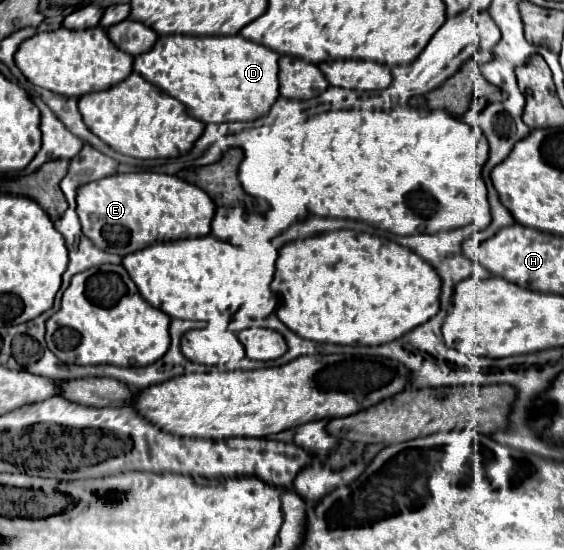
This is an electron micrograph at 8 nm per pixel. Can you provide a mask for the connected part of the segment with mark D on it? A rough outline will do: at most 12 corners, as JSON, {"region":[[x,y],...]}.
{"region":[[160,36],[134,72],[196,120],[248,122],[278,54],[236,36]]}

